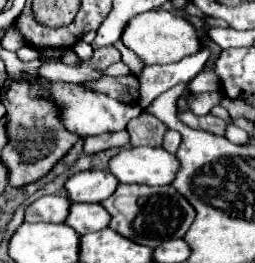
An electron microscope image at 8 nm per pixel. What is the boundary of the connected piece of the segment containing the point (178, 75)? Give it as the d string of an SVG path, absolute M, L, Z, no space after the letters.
M202 42L202 50L198 54L192 54L188 58L182 58L180 62L166 64L166 66L144 66L144 70L136 76L140 82L140 96L138 104L142 108L150 106L156 96L170 90L172 86L180 82L190 82L206 64L210 52L206 48L206 42Z

